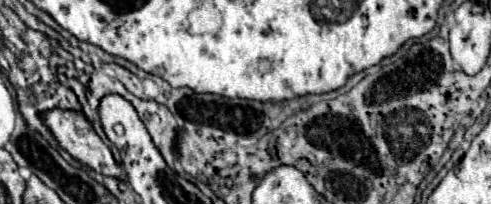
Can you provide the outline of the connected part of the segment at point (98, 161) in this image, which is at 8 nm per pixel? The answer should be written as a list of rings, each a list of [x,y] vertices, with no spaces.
[[[52,108],[52,110],[42,112],[42,122],[50,128],[50,132],[56,138],[56,142],[60,144],[60,148],[64,148],[72,158],[76,158],[78,162],[90,166],[92,170],[96,170],[96,172],[100,172],[104,176],[116,176],[116,178],[122,176],[120,166],[116,164],[110,148],[96,134],[96,130],[92,128],[92,122],[84,116],[84,112],[66,110],[66,108]]]

